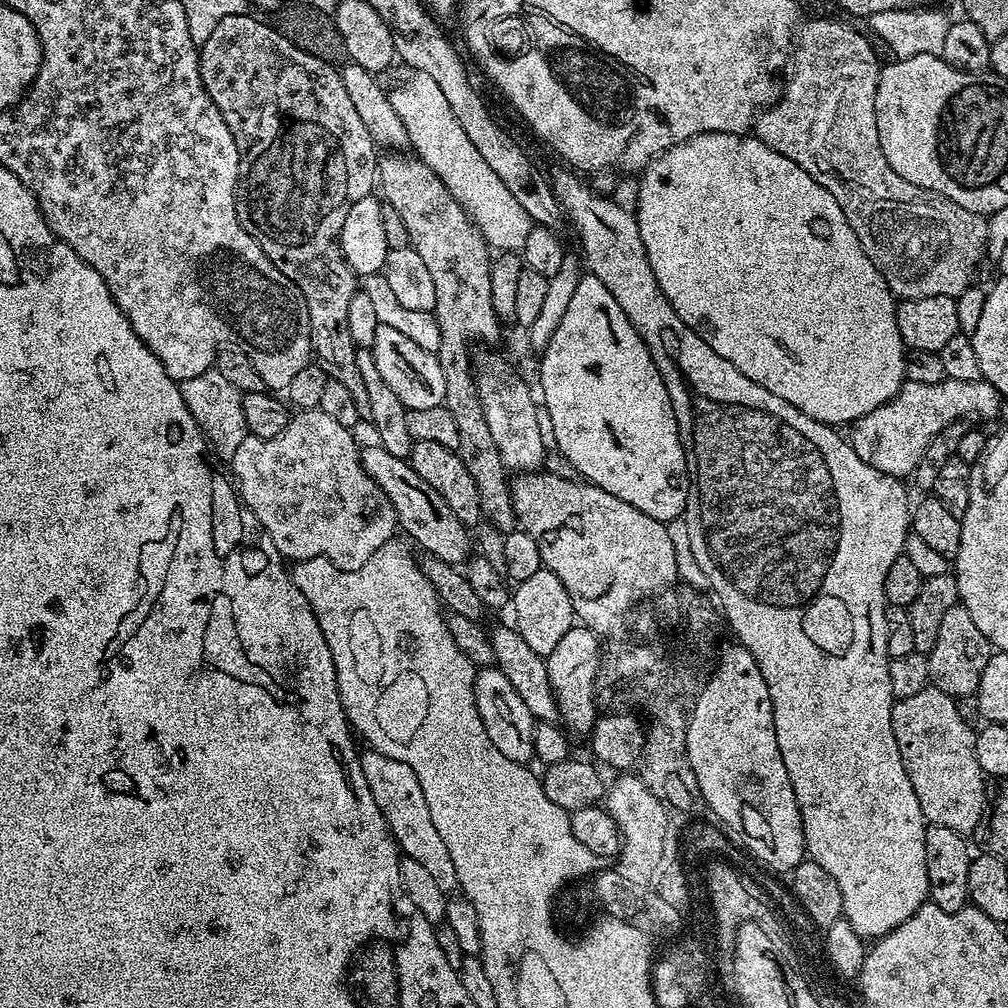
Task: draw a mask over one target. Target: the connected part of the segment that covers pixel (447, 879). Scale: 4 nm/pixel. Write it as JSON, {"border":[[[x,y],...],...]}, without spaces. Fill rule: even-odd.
{"border":[[[371,750],[360,752],[360,765],[366,786],[370,786],[370,794],[374,794],[374,802],[378,810],[382,810],[382,818],[386,818],[388,831],[395,838],[396,847],[404,856],[420,863],[432,875],[434,882],[442,886],[444,893],[455,893],[460,883],[454,870],[454,858],[450,858],[450,850],[446,850],[442,837],[434,827],[434,821],[430,818],[430,806],[426,806],[426,798],[414,770]]]}

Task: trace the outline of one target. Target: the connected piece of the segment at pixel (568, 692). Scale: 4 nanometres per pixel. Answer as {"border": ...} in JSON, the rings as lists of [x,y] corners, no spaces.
{"border":[[[571,628],[566,630],[566,634],[562,634],[562,639],[558,641],[558,646],[554,646],[554,650],[550,650],[550,654],[546,657],[544,665],[548,671],[548,681],[556,694],[556,702],[558,705],[559,715],[564,716],[563,727],[569,733],[573,732],[576,736],[587,737],[591,733],[592,725],[598,719],[598,711],[596,712],[596,690],[598,694],[598,677],[602,671],[602,640],[597,636],[591,628]]]}

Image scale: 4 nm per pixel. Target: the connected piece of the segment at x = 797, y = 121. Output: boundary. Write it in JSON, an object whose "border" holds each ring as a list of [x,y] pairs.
{"border":[[[812,20],[800,25],[798,47],[795,49],[796,73],[784,88],[784,97],[771,107],[766,107],[756,117],[754,135],[770,150],[798,162],[814,182],[826,186],[834,194],[834,202],[842,206],[846,222],[854,226],[862,250],[884,276],[893,296],[900,300],[959,297],[968,288],[972,267],[985,255],[988,246],[988,225],[985,217],[962,210],[950,198],[906,182],[886,162],[882,142],[878,142],[876,95],[882,67],[876,61],[873,41],[856,28],[840,20]]]}

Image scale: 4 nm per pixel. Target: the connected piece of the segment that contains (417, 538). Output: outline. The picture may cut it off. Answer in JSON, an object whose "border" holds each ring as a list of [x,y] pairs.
{"border":[[[371,443],[360,448],[360,461],[366,474],[370,474],[374,482],[378,482],[382,494],[390,498],[390,506],[394,506],[396,511],[399,531],[405,532],[403,535],[413,545],[416,543],[418,547],[424,548],[420,550],[427,555],[442,558],[442,562],[447,564],[463,565],[473,551],[474,540],[469,529],[462,522],[458,522],[458,514],[454,514],[454,510],[446,506],[438,490],[434,490],[424,479],[418,478],[418,474],[414,474],[407,459],[394,458],[394,454],[390,454],[390,450],[383,448],[380,443]]]}

